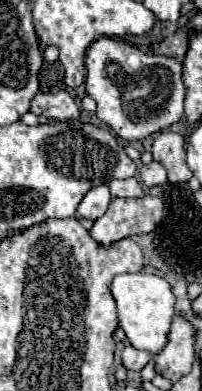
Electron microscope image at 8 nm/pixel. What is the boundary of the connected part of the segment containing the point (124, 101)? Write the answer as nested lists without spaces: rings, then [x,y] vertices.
[[[102,37],[86,51],[86,91],[98,103],[96,117],[120,139],[138,141],[184,117],[186,85],[182,81],[182,61],[162,55],[148,55],[140,49]]]

